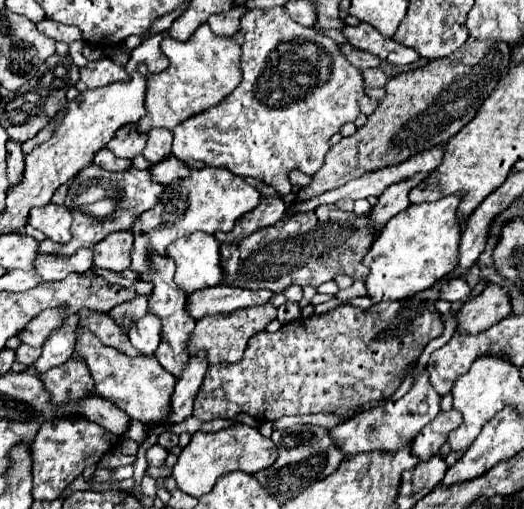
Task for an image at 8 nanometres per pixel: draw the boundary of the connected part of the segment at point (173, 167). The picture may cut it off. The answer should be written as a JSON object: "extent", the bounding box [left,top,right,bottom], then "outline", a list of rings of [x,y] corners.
{"extent":[150,157,190,185],"outline":[[[170,157],[170,159],[166,159],[164,163],[158,163],[158,165],[152,167],[150,171],[152,171],[152,177],[154,177],[158,183],[164,183],[164,185],[170,185],[172,181],[184,179],[184,177],[190,175],[190,167],[184,165],[182,161],[178,161],[176,157]]]}

